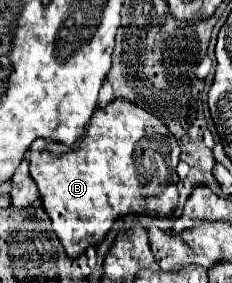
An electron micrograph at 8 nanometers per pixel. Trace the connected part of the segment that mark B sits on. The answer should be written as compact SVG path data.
M113 100L105 108L95 110L95 120L89 122L79 144L63 146L37 138L29 150L31 178L37 184L43 208L51 220L51 228L69 258L77 258L85 254L89 246L101 244L111 232L113 222L125 214L145 214L157 218L171 216L179 200L179 176L175 172L177 162L179 142L167 130L167 126L159 118L147 116L145 110L129 104L127 100Z

